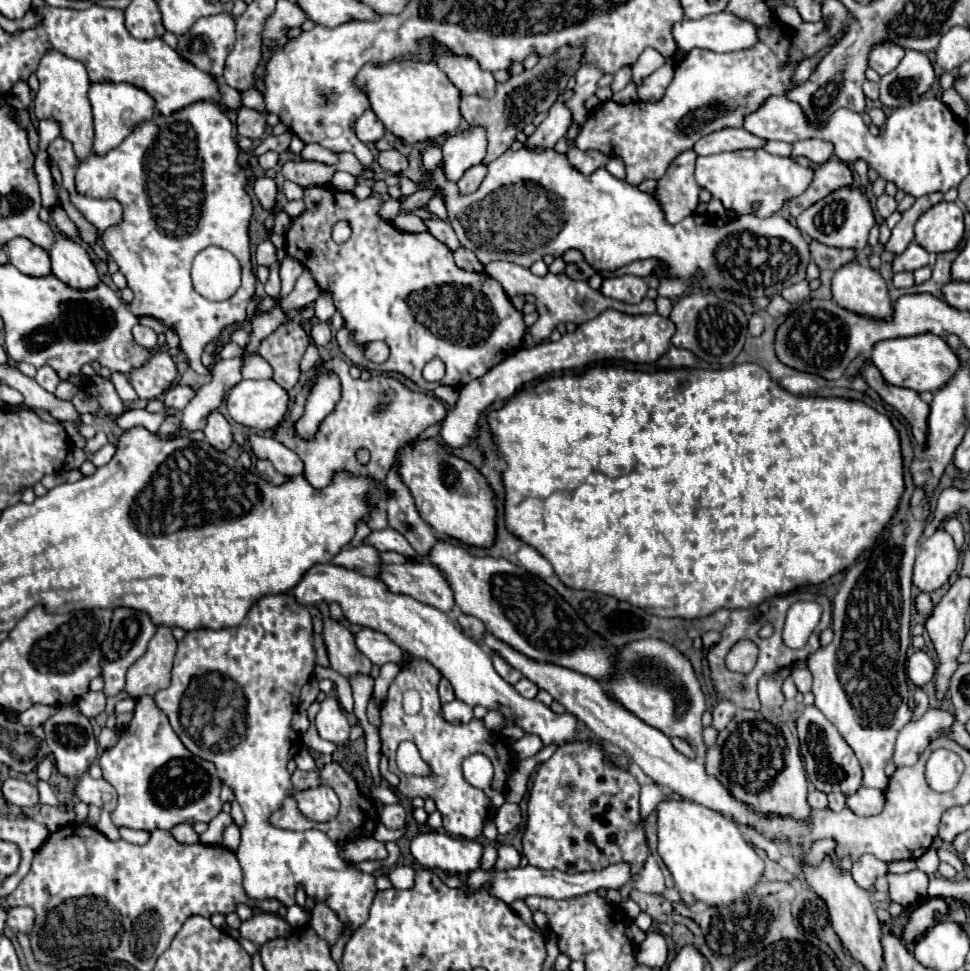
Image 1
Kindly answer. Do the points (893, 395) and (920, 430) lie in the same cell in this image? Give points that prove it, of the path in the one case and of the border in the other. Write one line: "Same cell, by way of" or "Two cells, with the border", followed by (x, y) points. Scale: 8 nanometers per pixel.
Same cell, by way of (908, 414)

